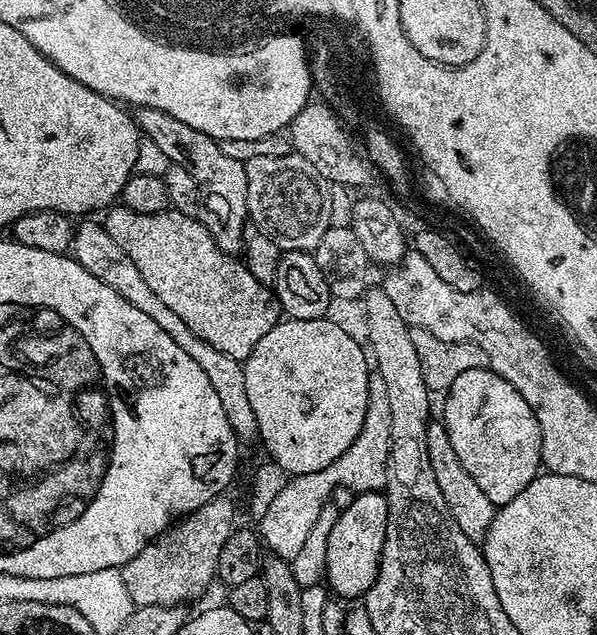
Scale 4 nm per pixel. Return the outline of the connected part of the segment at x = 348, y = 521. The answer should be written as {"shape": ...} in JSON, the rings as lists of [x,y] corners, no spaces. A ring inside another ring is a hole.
{"shape":[[[361,491],[340,512],[334,529],[330,529],[330,542],[326,545],[326,583],[336,590],[341,600],[359,600],[368,594],[378,577],[380,554],[386,541],[388,496],[378,491]]]}

